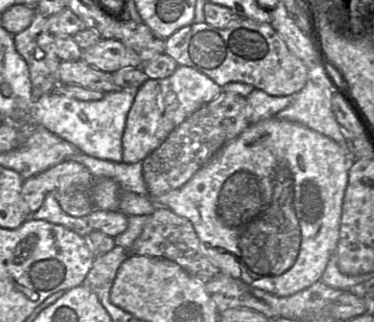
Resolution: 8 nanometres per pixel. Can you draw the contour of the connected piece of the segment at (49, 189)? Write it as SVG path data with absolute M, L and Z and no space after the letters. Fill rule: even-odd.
M63 161L24 180L22 195L31 213L37 211L43 204L46 195L51 193L67 214L74 217L83 217L95 209L91 196L94 180L92 173L83 164L75 161Z

